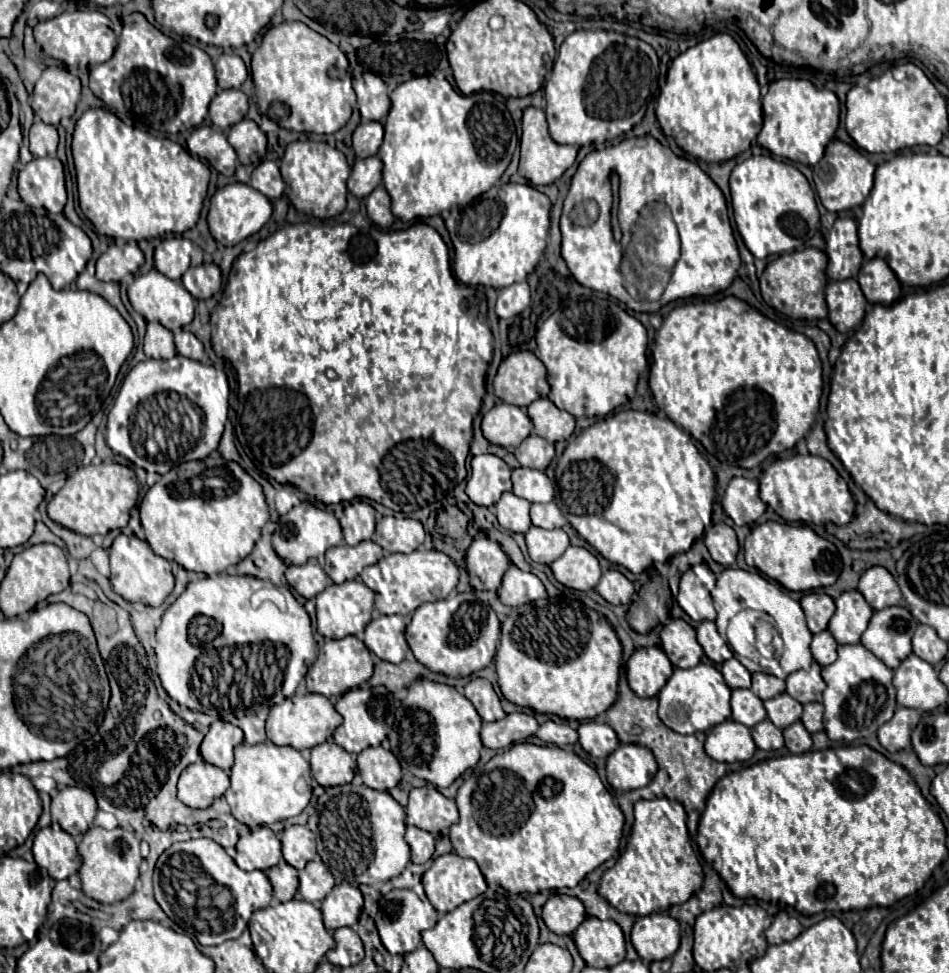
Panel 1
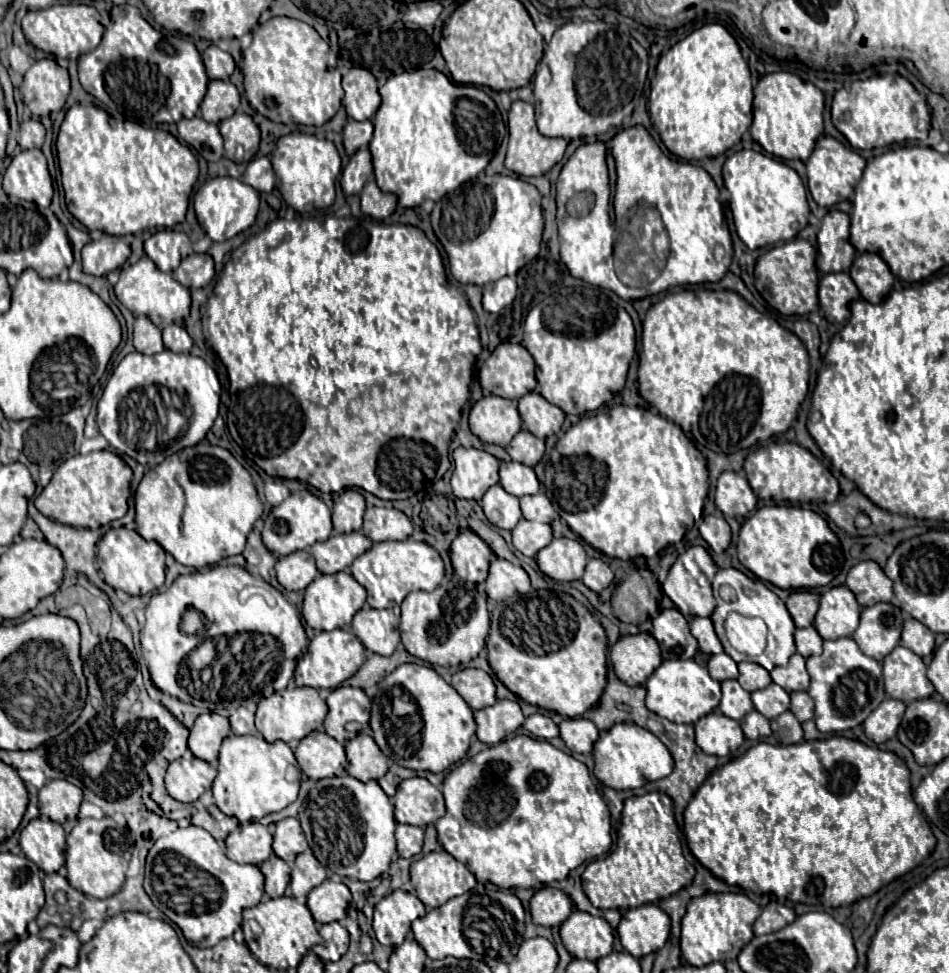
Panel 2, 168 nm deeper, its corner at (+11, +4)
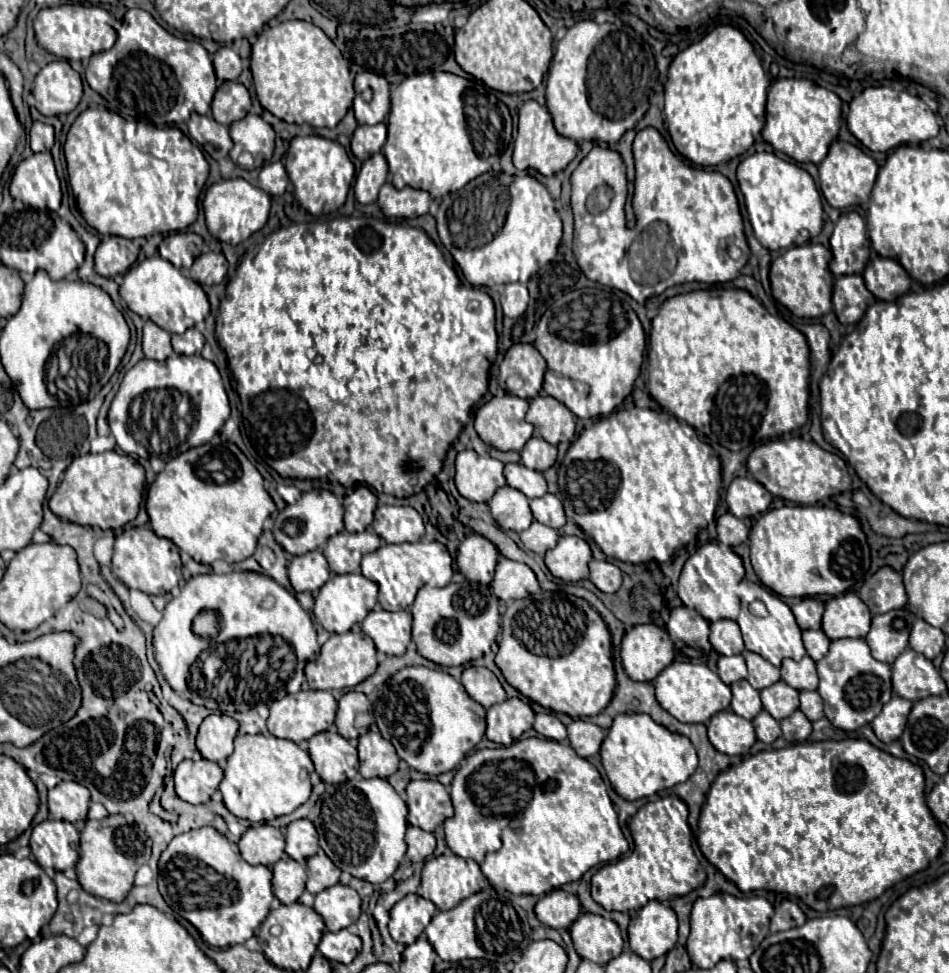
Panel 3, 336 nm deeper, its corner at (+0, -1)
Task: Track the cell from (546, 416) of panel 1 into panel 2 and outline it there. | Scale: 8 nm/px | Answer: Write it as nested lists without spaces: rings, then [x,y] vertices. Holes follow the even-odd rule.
[[[528,392],[518,400],[518,412],[526,428],[538,438],[546,438],[556,434],[562,428],[564,412],[558,406],[552,406],[538,392]]]

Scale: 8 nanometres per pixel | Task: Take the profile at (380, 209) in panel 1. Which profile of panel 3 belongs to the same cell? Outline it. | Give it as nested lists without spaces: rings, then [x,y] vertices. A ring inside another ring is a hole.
[[[387,181],[379,191],[379,207],[385,213],[385,217],[391,219],[407,219],[407,217],[419,217],[429,211],[431,195],[421,189],[403,187],[395,189],[391,181]]]

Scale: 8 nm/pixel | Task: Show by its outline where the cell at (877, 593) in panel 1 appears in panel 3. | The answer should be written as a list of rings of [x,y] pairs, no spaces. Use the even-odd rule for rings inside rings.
[[[881,567],[859,591],[859,597],[867,603],[871,615],[901,609],[907,603],[903,577],[891,567]]]

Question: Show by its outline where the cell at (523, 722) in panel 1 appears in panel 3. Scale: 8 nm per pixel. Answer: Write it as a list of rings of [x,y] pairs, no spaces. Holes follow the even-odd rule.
[[[519,697],[505,699],[487,709],[487,739],[507,747],[533,727],[533,719],[535,713],[529,703]]]

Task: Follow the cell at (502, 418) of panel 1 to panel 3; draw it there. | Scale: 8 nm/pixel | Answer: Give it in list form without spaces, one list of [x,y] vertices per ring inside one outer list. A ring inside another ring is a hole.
[[[495,395],[475,411],[475,431],[483,443],[499,451],[521,451],[533,427],[525,421],[529,401],[515,395]]]

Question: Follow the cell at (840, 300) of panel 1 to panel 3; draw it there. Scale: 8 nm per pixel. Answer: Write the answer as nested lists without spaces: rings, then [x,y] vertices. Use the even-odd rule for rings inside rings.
[[[841,275],[835,279],[833,307],[843,325],[857,323],[875,297],[867,291],[861,275]]]

